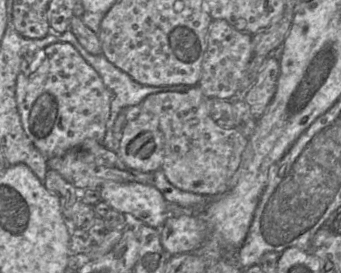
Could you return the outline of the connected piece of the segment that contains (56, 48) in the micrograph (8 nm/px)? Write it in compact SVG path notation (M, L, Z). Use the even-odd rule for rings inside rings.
M52 43L24 65L17 76L16 103L26 135L46 159L62 156L87 140L102 144L105 139L111 93L70 43Z

